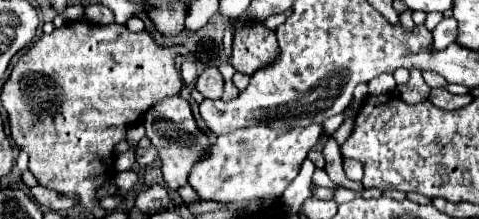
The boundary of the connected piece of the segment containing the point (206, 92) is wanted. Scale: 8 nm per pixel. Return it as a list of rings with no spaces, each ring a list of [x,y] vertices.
[[[215,67],[205,69],[199,75],[199,79],[195,83],[195,89],[207,99],[221,99],[221,93],[223,93],[223,77],[221,77],[221,73]]]

